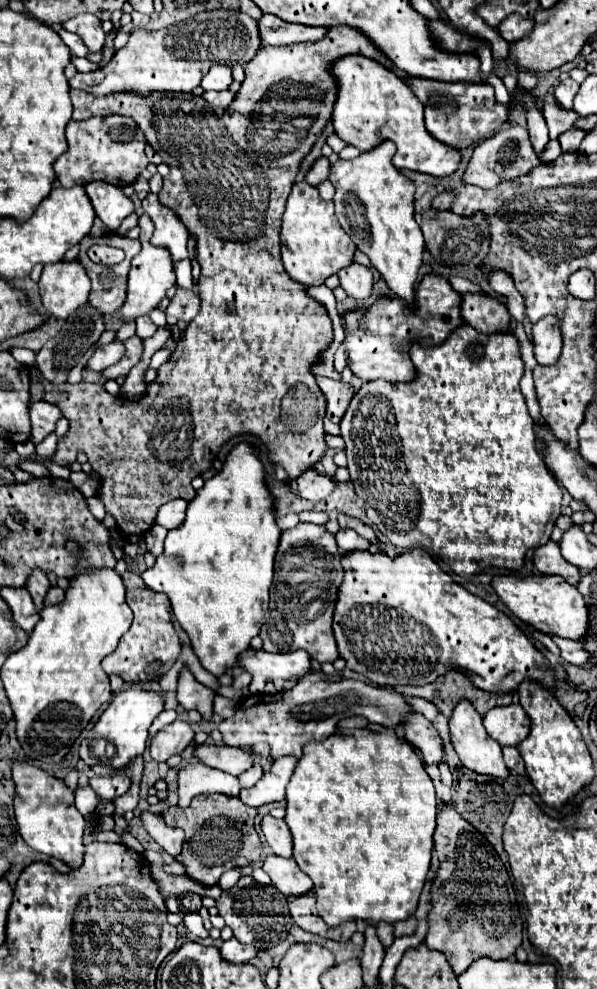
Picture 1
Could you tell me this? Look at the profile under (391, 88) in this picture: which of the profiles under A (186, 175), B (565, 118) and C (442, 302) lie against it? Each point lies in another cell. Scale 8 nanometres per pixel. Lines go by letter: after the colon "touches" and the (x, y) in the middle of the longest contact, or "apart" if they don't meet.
A: touches (362, 56)
B: apart
C: apart

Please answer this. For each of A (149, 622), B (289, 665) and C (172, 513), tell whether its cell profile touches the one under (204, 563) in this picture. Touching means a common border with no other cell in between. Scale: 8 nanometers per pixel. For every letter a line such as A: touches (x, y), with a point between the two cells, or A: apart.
A: touches (165, 595)
B: touches (240, 656)
C: touches (184, 519)

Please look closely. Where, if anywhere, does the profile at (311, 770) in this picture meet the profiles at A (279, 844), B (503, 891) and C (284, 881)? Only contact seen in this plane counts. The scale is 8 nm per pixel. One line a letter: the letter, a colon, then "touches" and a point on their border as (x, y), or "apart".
A: touches (291, 835)
B: touches (435, 828)
C: touches (304, 873)

